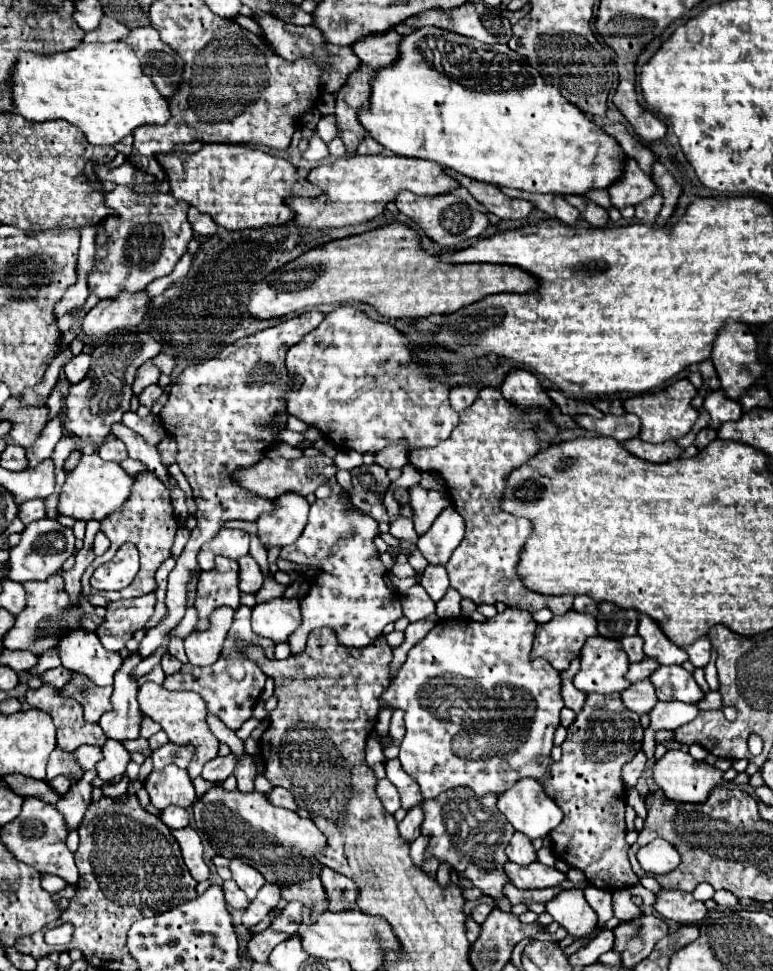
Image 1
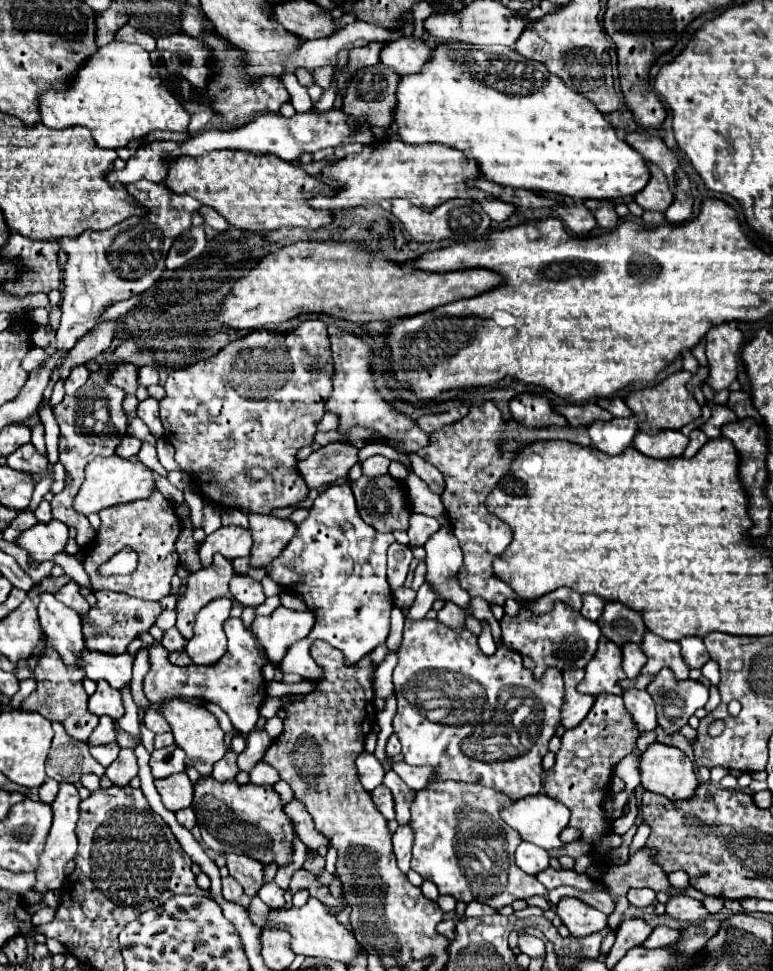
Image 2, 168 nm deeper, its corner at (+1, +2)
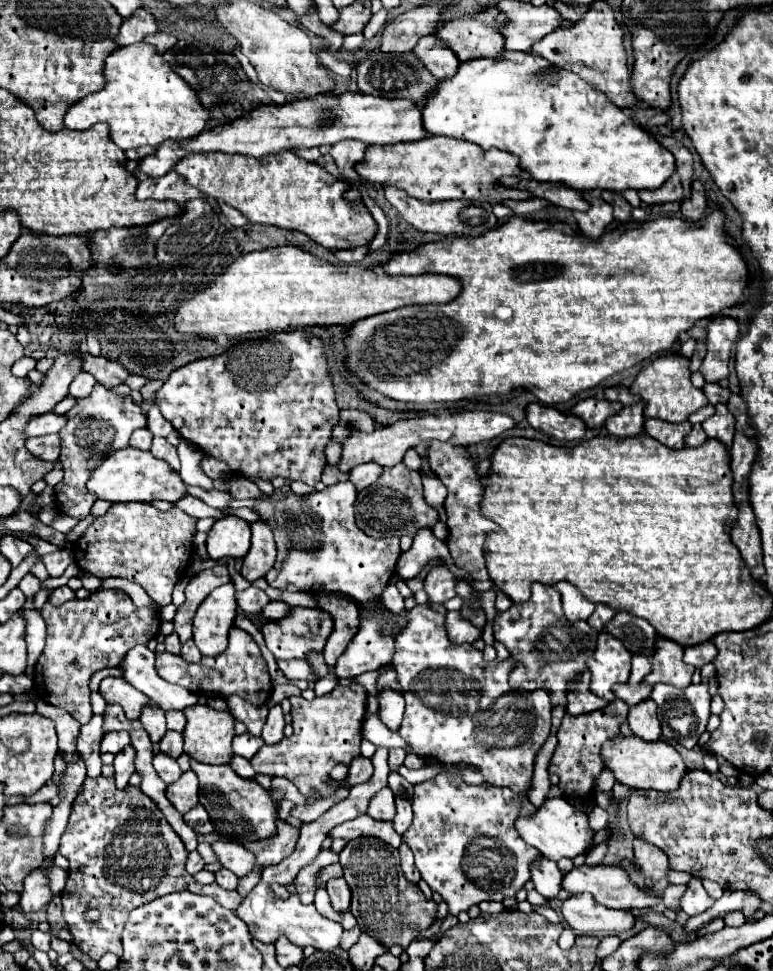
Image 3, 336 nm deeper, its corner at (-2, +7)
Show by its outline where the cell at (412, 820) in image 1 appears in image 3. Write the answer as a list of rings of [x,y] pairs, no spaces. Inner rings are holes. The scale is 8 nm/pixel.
[[[401,843],[399,847],[399,855],[401,855],[401,869],[405,873],[405,877],[411,881],[411,883],[417,883],[421,879],[419,871],[415,871],[415,865],[413,865],[413,853],[409,849],[407,843]]]

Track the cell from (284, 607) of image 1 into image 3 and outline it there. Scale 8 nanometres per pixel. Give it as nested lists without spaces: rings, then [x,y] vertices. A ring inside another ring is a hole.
[[[291,607],[289,615],[277,621],[265,621],[261,627],[261,633],[265,637],[265,643],[275,659],[305,659],[307,651],[321,651],[331,629],[333,619],[331,615],[321,609],[307,609],[307,607]]]

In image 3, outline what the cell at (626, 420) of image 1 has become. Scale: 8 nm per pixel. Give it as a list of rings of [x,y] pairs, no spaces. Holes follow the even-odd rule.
[[[639,401],[635,405],[623,407],[619,411],[619,415],[613,415],[611,419],[607,419],[607,433],[611,437],[619,437],[619,439],[627,439],[627,437],[635,437],[643,431],[643,407],[645,403]]]

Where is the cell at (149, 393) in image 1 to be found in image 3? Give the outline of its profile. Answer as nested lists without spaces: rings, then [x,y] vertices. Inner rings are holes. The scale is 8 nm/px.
[[[151,403],[151,409],[147,413],[147,429],[153,433],[153,435],[161,435],[161,437],[167,437],[173,427],[165,421],[165,417],[161,415],[157,403]]]

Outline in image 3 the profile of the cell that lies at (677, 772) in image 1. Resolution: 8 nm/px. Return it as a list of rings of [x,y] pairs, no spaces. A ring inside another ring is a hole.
[[[619,737],[615,739],[615,743],[607,743],[607,747],[603,747],[603,761],[605,767],[609,767],[617,781],[631,787],[631,789],[657,789],[663,793],[671,793],[677,791],[681,785],[681,779],[687,773],[687,767],[679,755],[679,751],[663,741],[645,741],[641,737]]]

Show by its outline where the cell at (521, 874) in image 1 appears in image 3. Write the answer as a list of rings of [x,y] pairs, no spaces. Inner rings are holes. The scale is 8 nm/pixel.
[[[581,865],[571,869],[567,875],[563,875],[561,887],[573,895],[577,893],[591,893],[595,901],[599,901],[605,907],[611,909],[631,909],[631,911],[643,911],[643,909],[655,909],[659,905],[659,897],[653,891],[645,891],[637,883],[629,879],[629,875],[619,867],[589,867]]]

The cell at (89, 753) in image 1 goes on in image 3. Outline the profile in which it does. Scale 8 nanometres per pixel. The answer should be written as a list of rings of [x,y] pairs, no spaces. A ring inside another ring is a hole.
[[[111,731],[101,741],[101,753],[117,755],[127,745],[129,745],[129,735],[125,731]]]

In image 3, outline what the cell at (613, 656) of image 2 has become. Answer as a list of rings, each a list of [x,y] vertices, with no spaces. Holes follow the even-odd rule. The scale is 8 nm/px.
[[[601,631],[595,653],[591,659],[587,659],[587,667],[591,671],[591,693],[613,701],[613,685],[625,683],[629,679],[631,653],[619,639]]]

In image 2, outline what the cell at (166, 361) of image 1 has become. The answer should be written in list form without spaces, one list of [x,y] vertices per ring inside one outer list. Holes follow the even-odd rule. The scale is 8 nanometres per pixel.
[[[144,366],[144,368],[138,370],[138,386],[144,386],[146,388],[150,384],[158,384],[158,380],[160,380],[160,374],[152,366]]]

